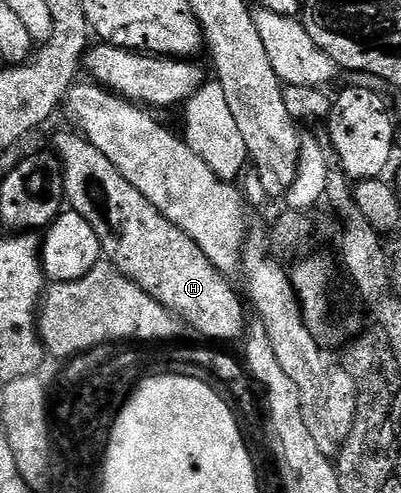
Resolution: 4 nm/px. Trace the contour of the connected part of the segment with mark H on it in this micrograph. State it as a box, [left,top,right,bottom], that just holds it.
[53,133,247,341]

